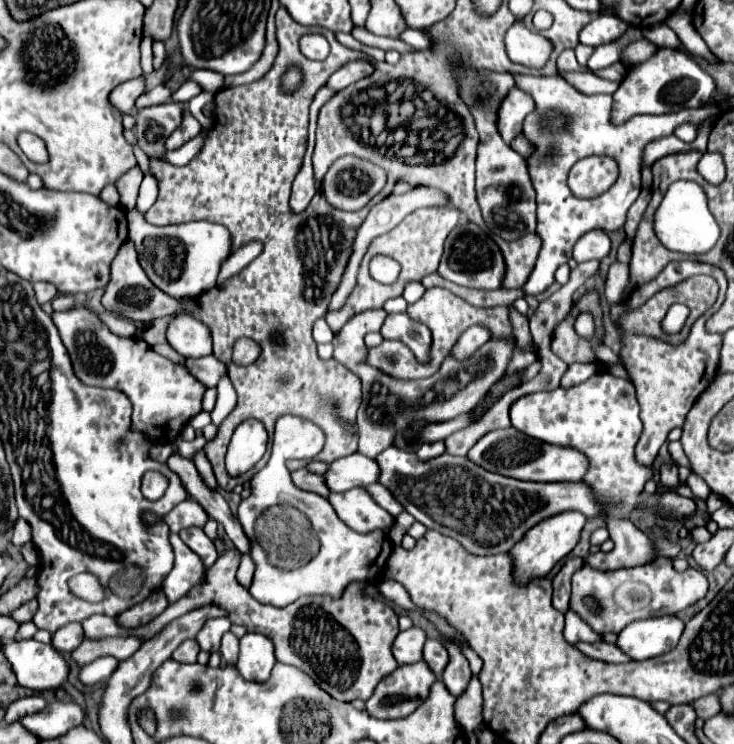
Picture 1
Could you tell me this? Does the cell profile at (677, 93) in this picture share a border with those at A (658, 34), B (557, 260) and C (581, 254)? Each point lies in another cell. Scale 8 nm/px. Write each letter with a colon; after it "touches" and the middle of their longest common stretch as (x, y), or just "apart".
A: touches (667, 47)
B: touches (648, 114)
C: apart

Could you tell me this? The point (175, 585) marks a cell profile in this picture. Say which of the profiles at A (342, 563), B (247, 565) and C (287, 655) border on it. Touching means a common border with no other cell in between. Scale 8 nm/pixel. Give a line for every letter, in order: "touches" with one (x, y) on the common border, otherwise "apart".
A: apart
B: apart
C: touches (191, 588)

